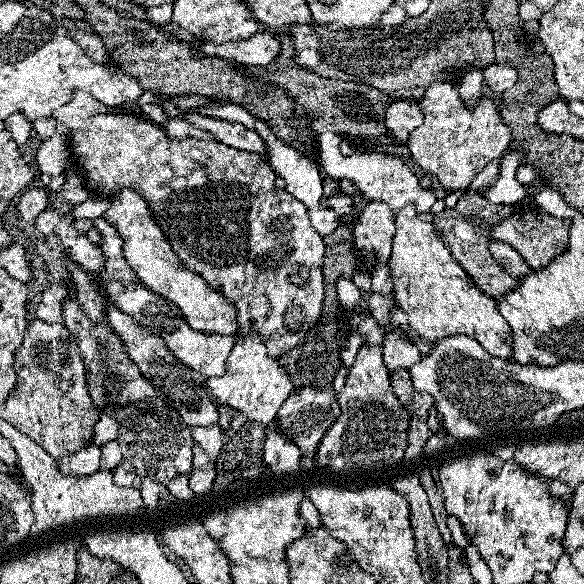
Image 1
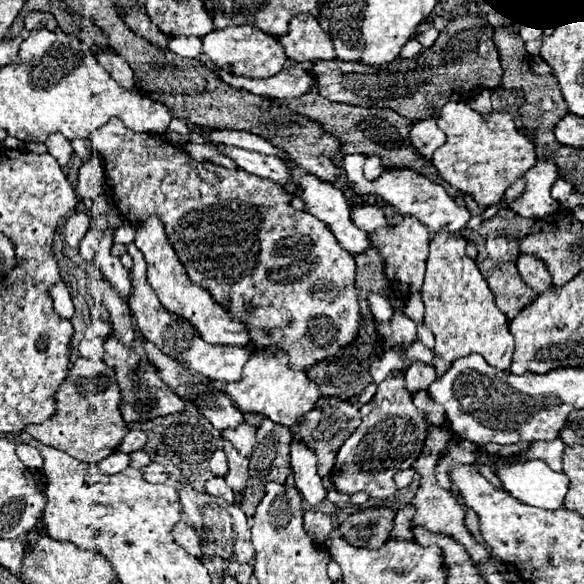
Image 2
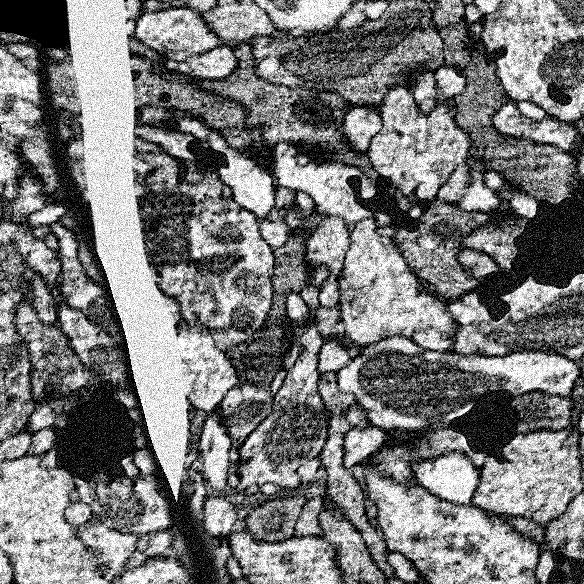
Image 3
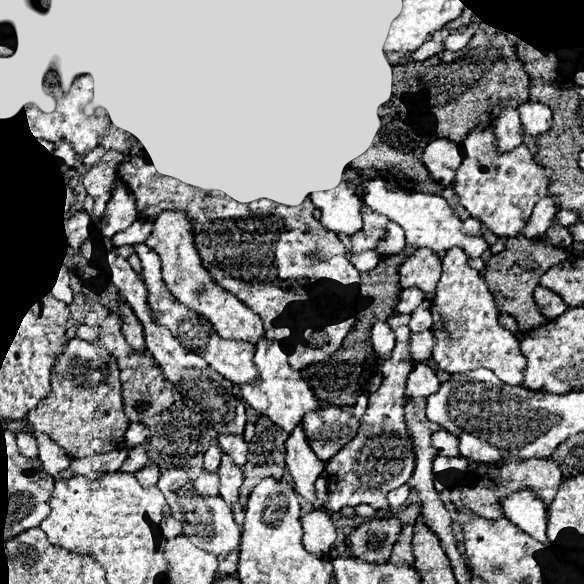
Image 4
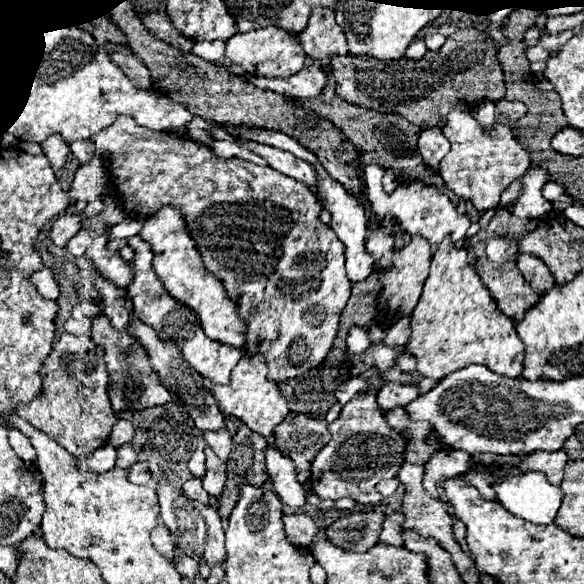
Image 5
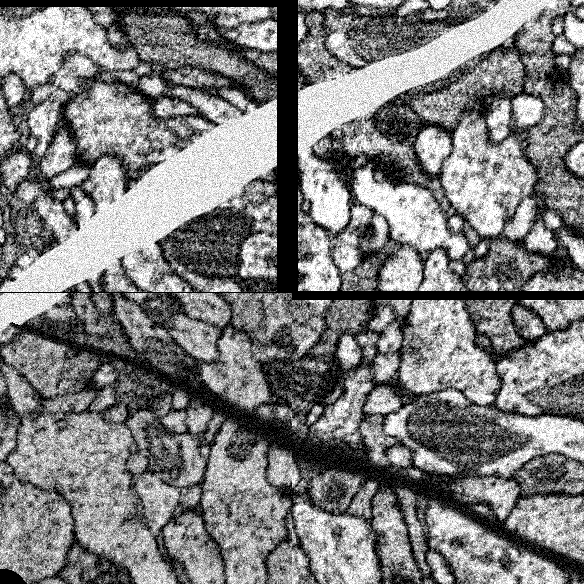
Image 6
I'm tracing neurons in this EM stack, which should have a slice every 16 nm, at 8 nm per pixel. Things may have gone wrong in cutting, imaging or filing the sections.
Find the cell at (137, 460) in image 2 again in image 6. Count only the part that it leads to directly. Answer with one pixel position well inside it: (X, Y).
(105, 400)

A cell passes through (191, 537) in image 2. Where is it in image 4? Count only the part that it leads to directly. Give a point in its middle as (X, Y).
(171, 528)

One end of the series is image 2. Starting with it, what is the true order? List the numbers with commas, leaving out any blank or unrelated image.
2, 5, 1, 3, 6, 4

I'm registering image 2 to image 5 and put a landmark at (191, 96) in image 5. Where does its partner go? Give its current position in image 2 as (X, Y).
(169, 95)

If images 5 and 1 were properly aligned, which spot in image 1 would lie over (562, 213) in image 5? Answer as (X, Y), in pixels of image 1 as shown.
(535, 200)

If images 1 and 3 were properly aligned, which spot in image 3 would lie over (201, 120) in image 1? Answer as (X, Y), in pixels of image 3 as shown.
(152, 133)

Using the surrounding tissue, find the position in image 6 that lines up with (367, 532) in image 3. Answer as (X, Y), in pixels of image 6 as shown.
(413, 527)

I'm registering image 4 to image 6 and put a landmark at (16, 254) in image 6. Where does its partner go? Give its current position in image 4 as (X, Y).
(84, 313)

